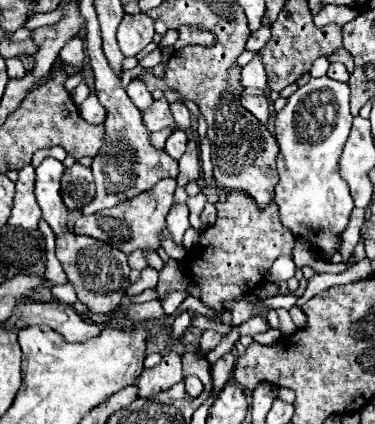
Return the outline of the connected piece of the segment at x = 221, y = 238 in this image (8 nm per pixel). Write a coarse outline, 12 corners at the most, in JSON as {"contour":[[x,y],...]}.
{"contour":[[230,191],[182,269],[212,309],[260,285],[294,237]]}

